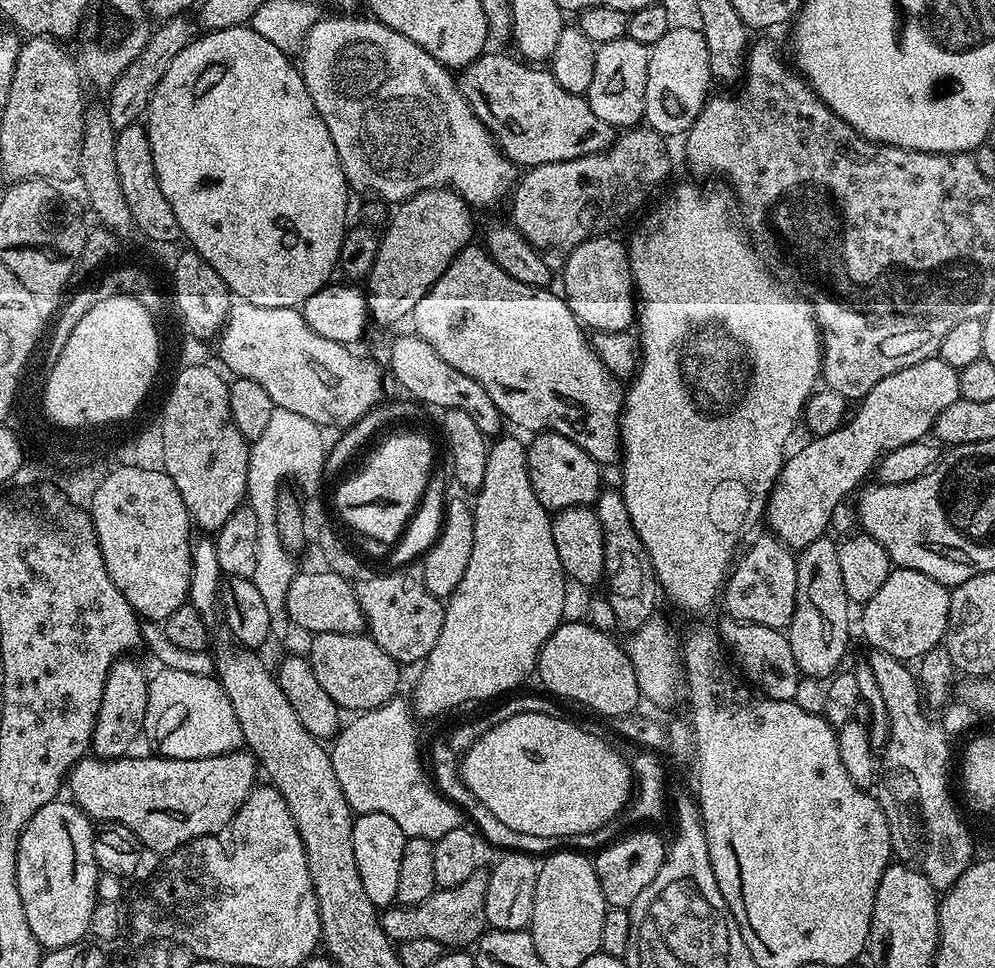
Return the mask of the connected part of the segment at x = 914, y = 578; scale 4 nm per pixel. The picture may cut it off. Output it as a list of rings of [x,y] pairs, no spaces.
[[[893,567],[878,594],[862,605],[860,628],[877,652],[894,654],[905,662],[919,661],[931,648],[941,647],[948,632],[950,592],[945,585],[918,570]]]

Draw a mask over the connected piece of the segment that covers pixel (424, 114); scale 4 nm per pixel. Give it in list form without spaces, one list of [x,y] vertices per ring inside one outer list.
[[[356,14],[332,15],[336,16],[330,17],[329,20],[327,18],[317,20],[316,25],[310,30],[310,34],[306,34],[304,45],[300,47],[298,53],[298,67],[306,82],[306,90],[314,102],[322,122],[326,122],[326,130],[330,130],[330,138],[334,141],[334,150],[338,150],[338,162],[342,162],[342,170],[348,179],[349,189],[353,193],[376,191],[381,196],[381,198],[379,197],[381,201],[399,202],[409,200],[414,194],[427,188],[451,188],[476,210],[486,207],[487,204],[498,203],[503,196],[505,199],[518,179],[517,165],[500,153],[499,146],[492,139],[492,133],[476,117],[474,110],[470,110],[466,98],[460,93],[453,73],[443,64],[439,64],[426,50],[422,50],[422,46],[418,46],[418,42],[410,42],[410,38],[406,38],[406,34],[398,34],[398,30],[390,30],[390,26],[381,24],[375,18],[359,20],[359,15]]]

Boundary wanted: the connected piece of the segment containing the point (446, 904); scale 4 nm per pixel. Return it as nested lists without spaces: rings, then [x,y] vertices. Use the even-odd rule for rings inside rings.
[[[481,870],[470,874],[466,882],[453,888],[441,888],[433,892],[426,902],[393,906],[380,912],[380,925],[388,939],[393,942],[430,938],[443,944],[448,950],[464,950],[475,945],[486,931],[486,886],[488,872]],[[472,944],[472,945],[468,945]]]

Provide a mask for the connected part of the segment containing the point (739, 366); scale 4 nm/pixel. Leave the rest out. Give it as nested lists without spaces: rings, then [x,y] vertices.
[[[696,184],[678,185],[673,190],[672,197],[665,204],[658,205],[641,222],[640,229],[632,236],[632,241],[629,239],[626,244],[632,283],[638,297],[640,366],[627,385],[624,411],[620,418],[620,447],[622,465],[624,464],[622,493],[630,520],[652,564],[655,583],[662,589],[665,597],[668,595],[669,602],[684,612],[704,612],[715,604],[717,607],[734,564],[732,551],[759,520],[761,523],[765,519],[768,496],[776,485],[776,479],[786,459],[784,447],[792,436],[792,427],[803,417],[804,404],[817,391],[818,381],[822,376],[822,333],[816,323],[811,303],[803,295],[788,296],[787,290],[771,276],[773,273],[766,267],[765,261],[756,257],[757,249],[738,219],[733,197],[725,192],[700,192]]]

